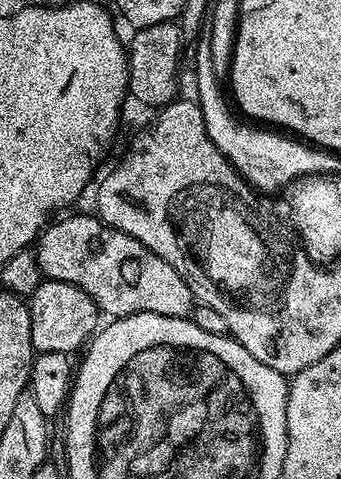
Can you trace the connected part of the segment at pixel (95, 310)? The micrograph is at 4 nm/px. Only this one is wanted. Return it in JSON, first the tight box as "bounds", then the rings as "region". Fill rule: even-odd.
{"bounds":[29,279,101,354],"region":[[[44,279],[29,297],[31,337],[36,353],[66,352],[75,354],[94,337],[101,324],[99,307],[77,286],[69,282]]]}

